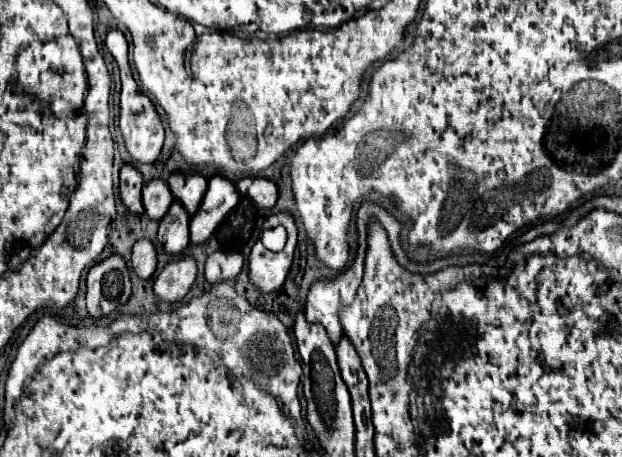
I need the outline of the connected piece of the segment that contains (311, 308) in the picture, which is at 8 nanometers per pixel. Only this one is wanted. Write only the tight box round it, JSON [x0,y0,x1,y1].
[305,241,365,343]

